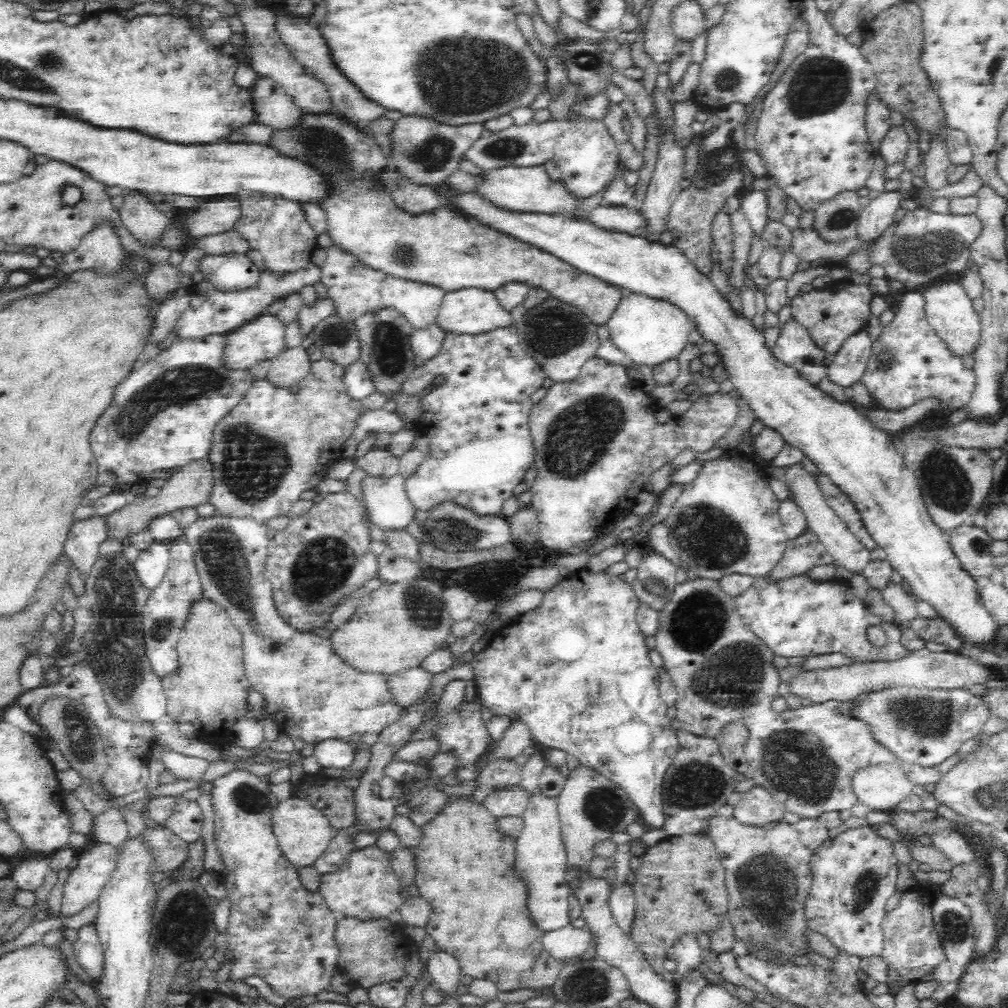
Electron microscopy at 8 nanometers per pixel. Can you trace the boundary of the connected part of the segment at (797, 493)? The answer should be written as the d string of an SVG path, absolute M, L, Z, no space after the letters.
M800 463L788 464L788 466L784 466L784 480L791 490L791 499L802 509L804 515L806 515L809 530L816 535L818 541L822 542L822 545L829 551L829 554L832 554L835 563L853 574L854 572L857 572L857 574L862 573L866 564L871 562L871 551L865 548L852 535L848 526L834 512L834 509L828 505L814 476L808 470L804 469Z

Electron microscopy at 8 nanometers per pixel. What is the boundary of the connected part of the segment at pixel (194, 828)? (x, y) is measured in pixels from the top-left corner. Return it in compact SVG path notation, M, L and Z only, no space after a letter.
M182 794L173 796L174 810L165 825L184 841L193 843L200 838L203 829L203 818L200 806L196 801L184 798Z

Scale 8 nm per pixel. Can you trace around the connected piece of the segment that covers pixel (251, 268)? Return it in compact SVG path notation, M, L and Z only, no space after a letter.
M246 253L204 255L197 270L204 281L224 292L248 290L260 284L260 271Z

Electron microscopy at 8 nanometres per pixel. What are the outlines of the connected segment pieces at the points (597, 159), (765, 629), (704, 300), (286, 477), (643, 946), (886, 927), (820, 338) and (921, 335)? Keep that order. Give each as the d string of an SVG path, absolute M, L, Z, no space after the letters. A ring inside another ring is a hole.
M571 112L566 118L560 118L560 120L550 118L546 122L531 121L522 124L522 126L516 126L513 123L505 130L486 133L480 137L480 140L476 140L472 144L472 148L464 156L480 169L501 167L507 164L523 167L544 166L546 162L553 161L560 169L564 189L570 193L570 197L574 197L576 200L586 199L607 188L615 178L620 161L617 141L614 140L614 137L601 120L583 118L582 116L573 115Z
M799 575L770 584L767 578L756 577L749 590L734 598L734 603L740 620L774 655L808 659L840 652L855 664L869 664L902 661L912 654L913 651L908 650L900 640L901 626L872 614L848 582L814 582ZM870 626L880 626L884 630L887 641L883 646L868 642Z
M472 191L448 199L452 199L458 209L468 213L470 218L476 217L484 225L492 225L504 233L514 235L520 241L542 247L581 271L610 282L614 286L628 288L632 292L646 294L652 298L667 300L683 310L702 338L706 342L714 344L715 353L719 356L724 370L728 372L728 380L735 386L742 398L749 403L756 418L762 421L766 427L777 430L788 444L800 449L804 455L814 461L819 471L828 475L834 484L837 484L850 497L861 516L866 531L877 543L877 548L882 548L888 555L886 560L892 569L896 570L898 574L902 575L903 580L910 584L912 594L932 606L937 617L949 624L950 628L956 632L956 636L964 642L965 648L970 648L970 650L974 648L980 654L984 654L984 652L994 654L999 624L994 619L994 615L983 606L979 592L981 581L972 577L954 555L949 544L951 530L943 530L933 522L921 495L917 478L905 465L902 448L895 437L872 426L868 419L861 414L857 405L851 401L844 404L844 402L834 400L817 385L808 382L794 367L788 366L784 361L778 359L772 353L772 349L766 346L764 332L754 326L754 322L746 317L745 312L743 312L744 316L738 314L730 306L730 302L720 294L720 290L714 286L709 275L700 272L679 248L672 244L649 242L643 234L631 235L598 228L587 219L578 219L575 216L508 212L492 206L489 202L484 202Z
M322 357L322 359L311 363L311 371L298 383L299 392L297 394L293 394L290 389L274 386L265 378L254 378L250 388L246 390L244 396L238 401L238 404L216 423L212 431L212 444L208 459L213 466L214 488L212 490L212 498L210 498L209 502L216 508L216 515L250 516L266 525L271 518L288 514L292 505L297 500L300 500L300 495L305 490L315 488L315 484L319 481L319 478L325 474L326 466L343 458L341 450L344 441L352 432L356 415L362 412L361 400L354 400L348 394L343 381L344 373L345 366Z
M708 834L667 836L656 846L647 848L641 858L641 866L635 870L635 881L631 886L635 896L636 912L630 937L652 970L660 975L664 970L663 960L669 956L666 950L673 946L682 933L694 932L696 938L702 932L711 934L718 921L727 914L729 894L725 886L726 872Z
M916 882L916 886L904 889L898 906L886 912L881 922L884 942L880 955L888 965L898 970L901 979L924 980L945 959L943 942L934 928L931 911L936 890L929 885Z
M849 280L832 283L823 289L812 289L810 292L799 292L789 303L791 320L802 326L814 339L814 342L827 354L835 355L842 343L859 331L866 328L872 316L870 304L875 292L866 284L854 284Z
M909 290L900 298L898 310L896 310L892 322L888 322L882 328L882 332L871 342L866 368L860 379L866 385L876 406L896 412L910 408L918 402L930 400L930 398L937 400L938 410L944 408L962 409L971 399L976 384L973 367L966 367L964 357L954 353L950 349L950 345L927 322L922 293L916 290Z

